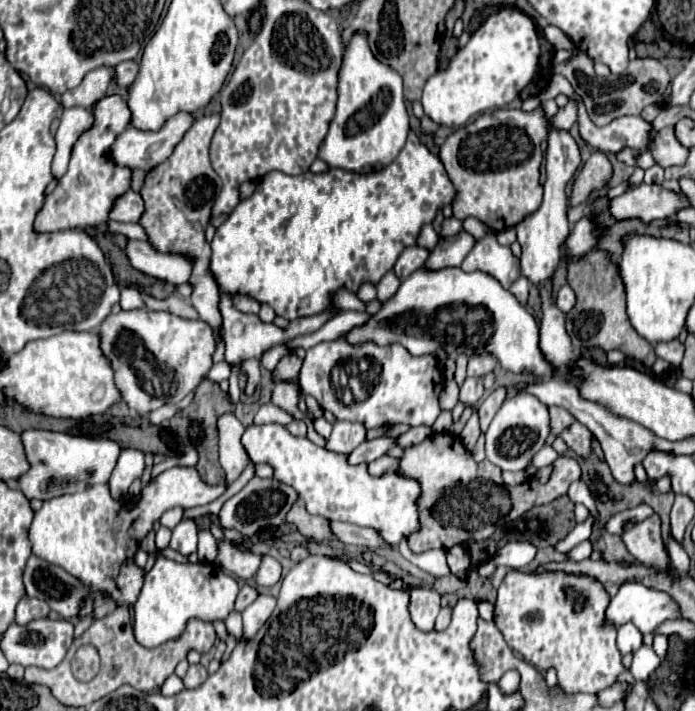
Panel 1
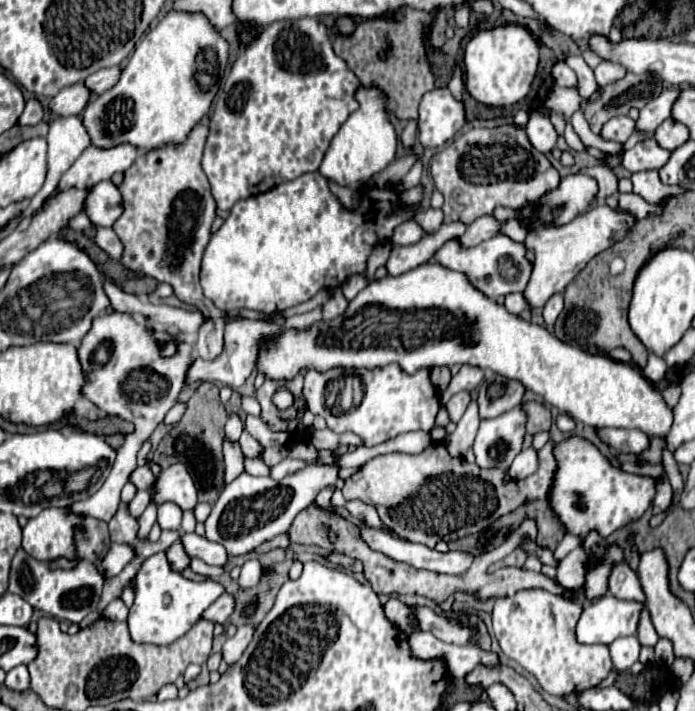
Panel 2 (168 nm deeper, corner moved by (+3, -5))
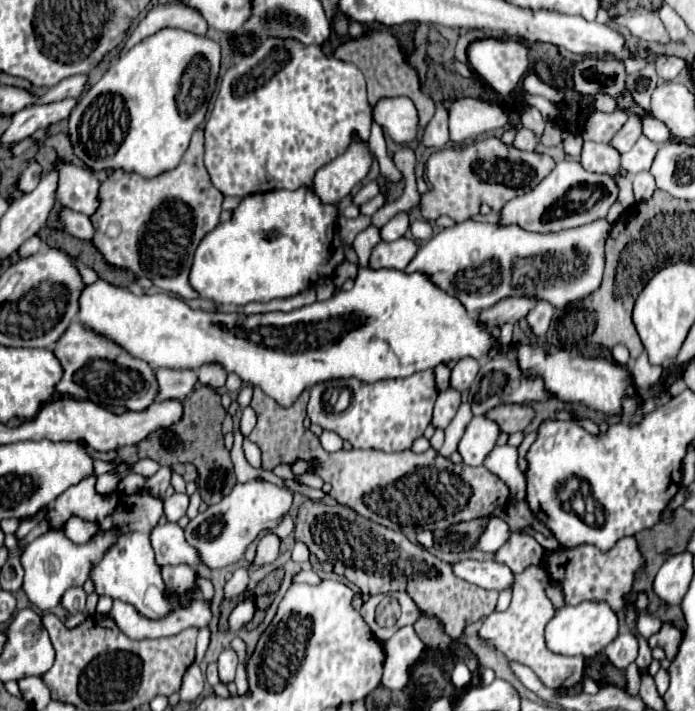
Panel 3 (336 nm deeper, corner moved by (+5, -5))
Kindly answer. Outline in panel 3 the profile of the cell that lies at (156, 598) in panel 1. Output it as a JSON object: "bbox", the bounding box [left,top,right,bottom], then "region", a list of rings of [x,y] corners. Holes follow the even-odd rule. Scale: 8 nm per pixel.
{"bbox":[46,475,164,619],"region":[[[88,475],[88,479],[82,479],[80,483],[76,483],[76,487],[64,491],[64,495],[60,495],[60,499],[56,499],[52,509],[46,513],[46,521],[52,529],[62,529],[64,523],[74,515],[84,521],[92,521],[100,533],[114,531],[116,543],[108,547],[106,555],[102,555],[102,559],[90,571],[90,579],[94,581],[94,591],[98,595],[108,595],[112,599],[122,599],[126,603],[132,603],[142,615],[150,619],[160,619],[156,613],[150,613],[150,607],[144,605],[144,593],[148,587],[164,589],[160,567],[154,561],[154,551],[148,539],[152,527],[156,527],[160,517],[164,515],[164,503],[160,497],[154,497],[146,489],[134,495],[126,495],[122,491],[114,491],[112,495],[100,495],[96,493],[94,485],[96,485],[96,475]]]}

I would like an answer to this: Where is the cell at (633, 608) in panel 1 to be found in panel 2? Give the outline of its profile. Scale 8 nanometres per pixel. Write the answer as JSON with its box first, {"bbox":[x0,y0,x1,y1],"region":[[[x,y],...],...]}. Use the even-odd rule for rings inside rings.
{"bbox":[576,593,646,645],"region":[[[606,593],[594,605],[586,605],[582,617],[576,625],[576,639],[580,643],[604,643],[610,645],[618,637],[636,635],[640,613],[646,609],[646,603],[616,599]]]}

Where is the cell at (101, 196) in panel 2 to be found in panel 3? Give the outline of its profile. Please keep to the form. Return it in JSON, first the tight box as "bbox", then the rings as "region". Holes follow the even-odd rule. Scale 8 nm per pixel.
{"bbox":[54,157,100,215],"region":[[[60,157],[54,163],[54,169],[58,171],[58,189],[56,197],[58,201],[78,213],[92,215],[98,209],[98,189],[100,181],[86,169],[66,163]]]}

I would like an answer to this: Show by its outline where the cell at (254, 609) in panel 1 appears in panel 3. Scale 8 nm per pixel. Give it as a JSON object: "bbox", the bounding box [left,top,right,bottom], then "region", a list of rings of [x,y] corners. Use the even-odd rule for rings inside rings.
{"bbox":[218,647,238,685],"region":[[[230,647],[224,649],[222,655],[220,655],[220,659],[218,659],[218,677],[220,677],[220,683],[228,685],[230,681],[234,681],[236,665],[238,665],[236,653],[234,653]]]}

